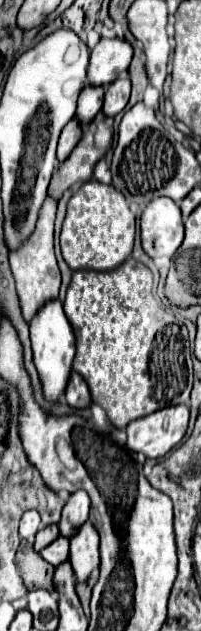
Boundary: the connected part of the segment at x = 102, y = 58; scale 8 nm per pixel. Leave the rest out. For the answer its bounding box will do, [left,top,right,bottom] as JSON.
[89,39,133,87]

